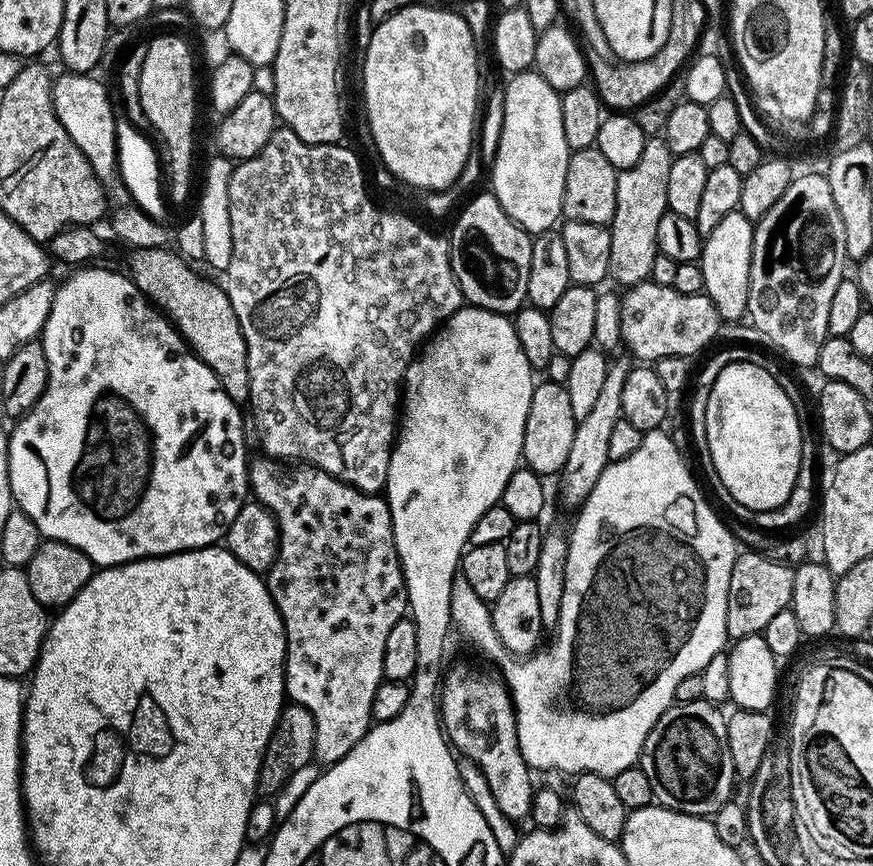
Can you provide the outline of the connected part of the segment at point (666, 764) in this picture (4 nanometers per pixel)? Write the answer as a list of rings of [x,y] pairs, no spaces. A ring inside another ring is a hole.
[[[707,700],[673,703],[658,718],[654,730],[640,751],[639,767],[650,778],[652,795],[663,807],[688,816],[710,818],[728,800],[733,799],[734,773],[730,746],[726,742],[726,716]]]

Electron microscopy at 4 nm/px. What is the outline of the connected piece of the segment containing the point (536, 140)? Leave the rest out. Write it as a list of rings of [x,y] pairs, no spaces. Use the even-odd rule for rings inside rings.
[[[534,70],[517,72],[504,88],[504,121],[500,124],[500,141],[496,144],[496,161],[492,164],[490,191],[498,198],[502,210],[529,234],[539,234],[555,229],[564,211],[566,166],[570,149],[566,134],[562,134],[561,93],[555,92]]]

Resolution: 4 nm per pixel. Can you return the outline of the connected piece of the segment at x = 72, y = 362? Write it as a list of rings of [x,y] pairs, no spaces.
[[[80,266],[75,269],[73,276],[68,276],[64,281],[59,281],[56,293],[54,294],[54,302],[50,314],[44,323],[44,331],[42,333],[42,343],[46,350],[46,362],[48,363],[48,381],[46,382],[46,390],[42,394],[42,398],[38,398],[35,406],[27,412],[25,416],[19,417],[15,421],[16,424],[10,431],[8,436],[8,477],[10,478],[10,486],[12,487],[13,501],[18,505],[19,511],[27,514],[34,522],[34,526],[38,526],[41,537],[49,540],[61,540],[70,546],[74,546],[78,550],[82,550],[88,555],[96,566],[111,566],[114,564],[128,564],[132,560],[143,560],[150,556],[168,556],[172,552],[187,552],[189,548],[207,548],[215,545],[217,542],[225,539],[230,522],[234,522],[234,518],[238,514],[238,510],[246,503],[250,496],[248,487],[248,462],[250,453],[244,449],[244,420],[240,417],[237,401],[231,400],[226,394],[226,390],[222,390],[222,386],[218,382],[218,378],[210,370],[210,366],[206,366],[200,360],[199,356],[188,347],[183,336],[176,331],[171,320],[142,294],[142,290],[138,290],[138,286],[132,280],[131,275],[125,274],[123,271],[115,272],[112,268],[96,268],[100,266]]]

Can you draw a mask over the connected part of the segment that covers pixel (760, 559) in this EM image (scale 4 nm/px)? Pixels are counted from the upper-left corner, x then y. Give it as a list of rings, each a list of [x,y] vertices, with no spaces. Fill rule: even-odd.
[[[744,550],[737,555],[734,570],[730,574],[730,594],[726,602],[729,641],[735,642],[763,633],[766,622],[770,622],[774,614],[782,614],[782,610],[791,605],[792,574],[793,569],[789,565],[770,560],[759,552]]]

